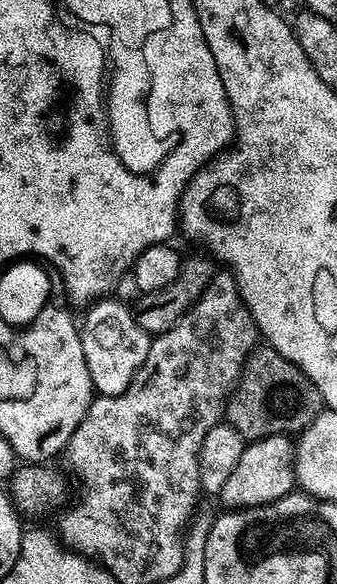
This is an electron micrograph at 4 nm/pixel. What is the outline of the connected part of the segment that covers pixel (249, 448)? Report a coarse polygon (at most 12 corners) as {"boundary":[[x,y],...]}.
{"boundary":[[287,435],[245,443],[218,500],[228,510],[281,500],[296,487]]}

